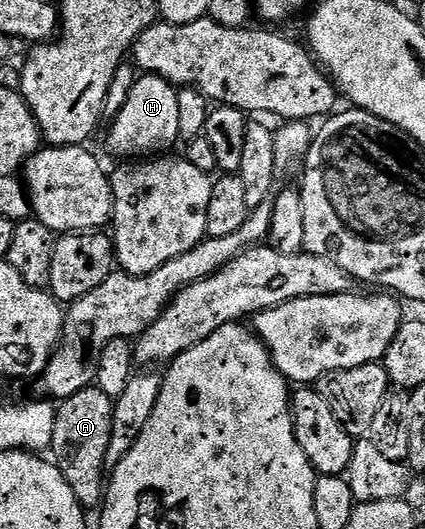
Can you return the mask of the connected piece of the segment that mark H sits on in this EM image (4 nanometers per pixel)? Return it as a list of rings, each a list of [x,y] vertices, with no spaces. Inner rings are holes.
[[[143,74],[131,90],[127,104],[114,117],[109,132],[109,148],[117,156],[127,160],[147,158],[164,153],[180,139],[178,89],[156,74]]]

